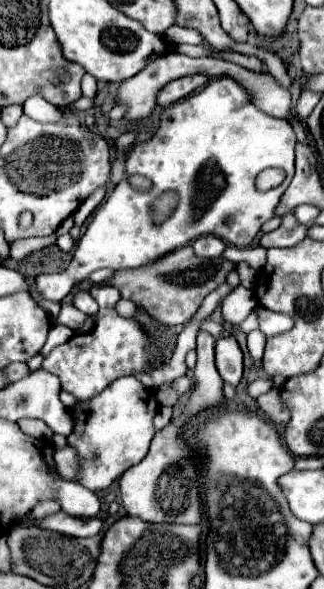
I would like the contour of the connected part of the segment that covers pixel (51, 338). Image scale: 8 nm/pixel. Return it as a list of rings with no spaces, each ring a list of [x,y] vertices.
[[[54,323],[54,325],[52,325],[52,329],[50,329],[50,333],[48,333],[46,345],[44,345],[44,347],[42,347],[42,351],[40,351],[40,355],[42,355],[42,357],[48,357],[48,355],[50,355],[50,351],[52,351],[54,347],[58,347],[58,345],[66,343],[72,335],[74,335],[74,331],[70,331],[68,327]]]

